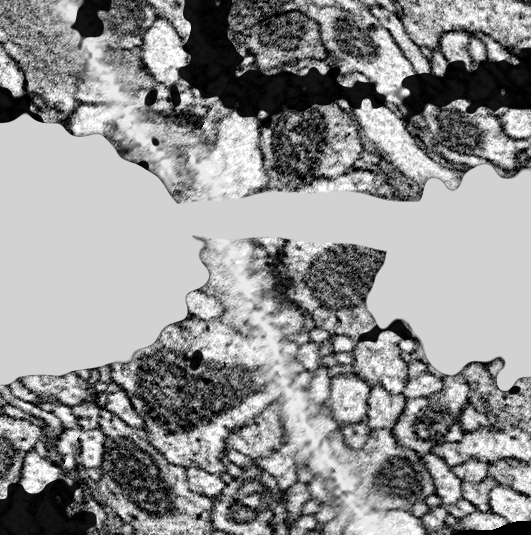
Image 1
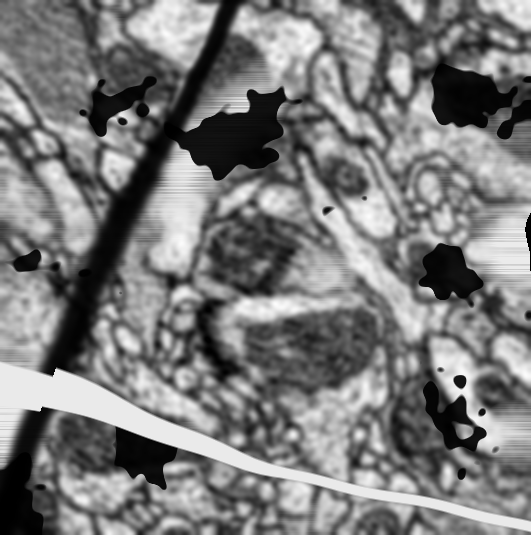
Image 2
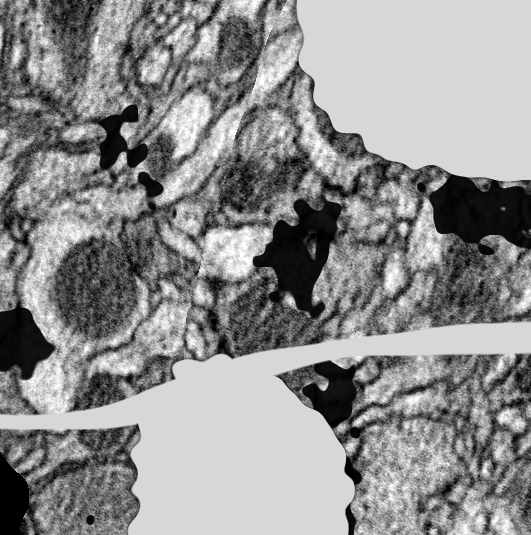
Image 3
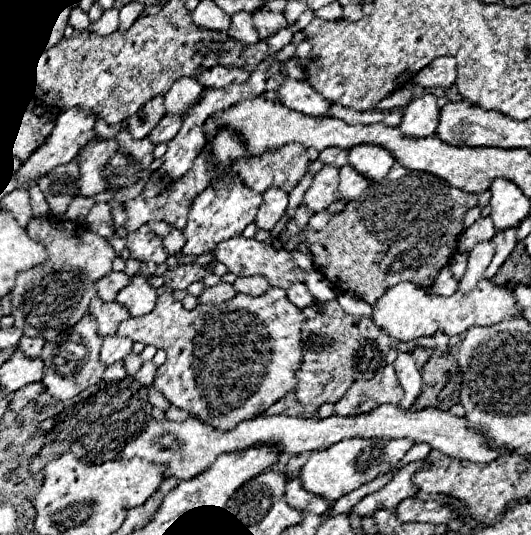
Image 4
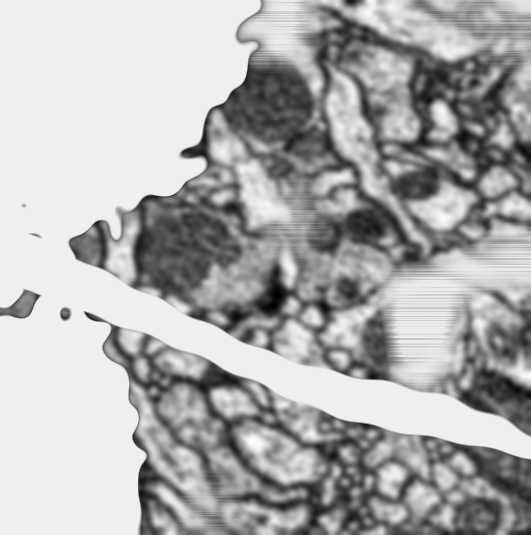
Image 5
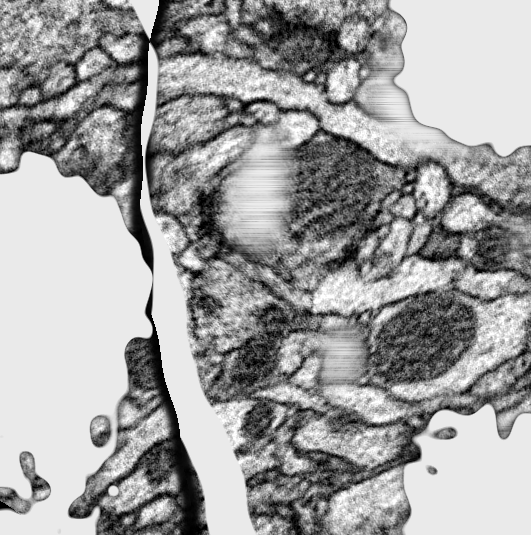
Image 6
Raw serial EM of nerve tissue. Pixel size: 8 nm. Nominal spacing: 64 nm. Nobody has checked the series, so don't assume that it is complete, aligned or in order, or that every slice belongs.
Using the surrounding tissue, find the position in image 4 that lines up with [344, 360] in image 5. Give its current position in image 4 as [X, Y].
[247, 291]

